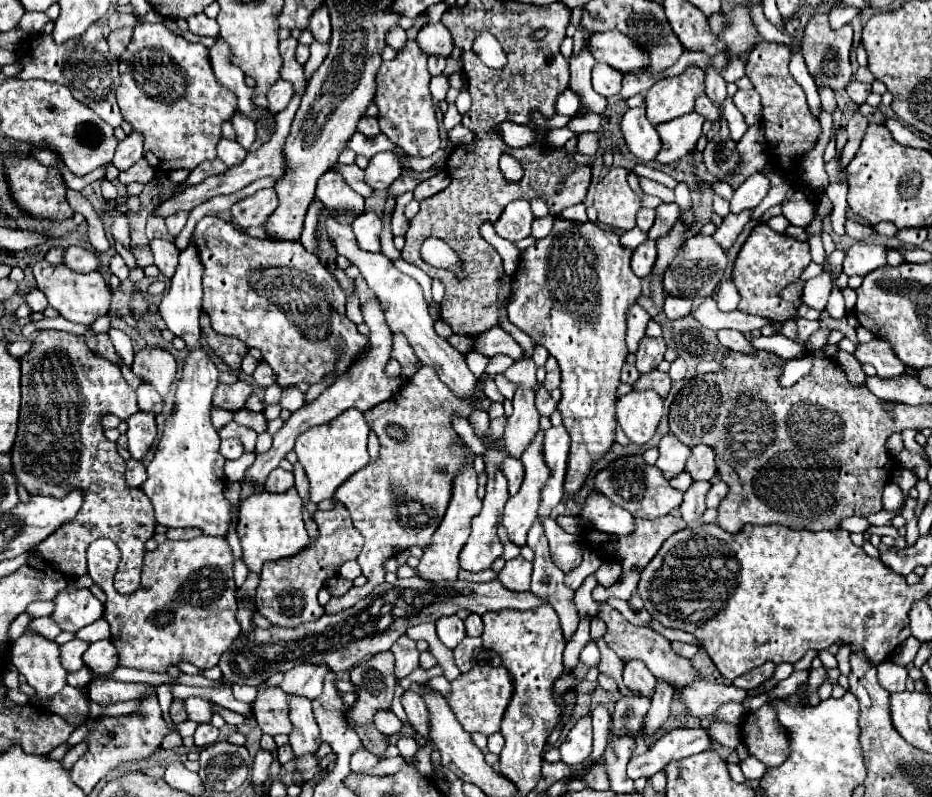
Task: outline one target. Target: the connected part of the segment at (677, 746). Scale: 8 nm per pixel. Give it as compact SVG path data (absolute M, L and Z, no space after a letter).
M703 727L697 729L673 729L671 733L663 735L653 749L649 749L645 755L633 757L629 761L629 777L651 777L657 771L661 771L667 763L679 761L685 757L691 757L695 753L701 753L709 747L709 733Z

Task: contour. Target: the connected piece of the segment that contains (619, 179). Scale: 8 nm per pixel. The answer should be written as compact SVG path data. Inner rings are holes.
M611 167L595 189L599 223L623 231L635 227L635 215L641 209L639 197L627 183L627 173L623 167Z

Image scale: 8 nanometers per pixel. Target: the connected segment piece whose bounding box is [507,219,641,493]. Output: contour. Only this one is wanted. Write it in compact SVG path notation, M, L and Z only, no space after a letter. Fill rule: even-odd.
M555 219L551 233L545 239L539 239L535 245L527 247L525 251L521 251L521 259L517 265L517 271L513 275L513 283L511 283L511 297L507 303L507 311L509 311L509 319L513 325L517 325L521 331L525 331L535 343L543 345L559 363L561 367L561 401L557 405L557 409L563 415L563 425L571 435L571 449L569 449L569 461L567 461L567 475L565 475L565 491L567 493L577 493L581 489L581 485L585 483L587 473L591 471L593 461L599 459L599 455L603 455L611 443L615 441L615 389L619 385L619 371L621 365L625 363L625 355L627 355L627 347L625 347L625 313L627 307L641 295L641 279L633 275L631 267L629 267L629 259L631 259L631 249L623 249L623 245L619 245L619 233L615 231L605 231L601 229L597 223L575 223L575 221L563 221L563 219Z

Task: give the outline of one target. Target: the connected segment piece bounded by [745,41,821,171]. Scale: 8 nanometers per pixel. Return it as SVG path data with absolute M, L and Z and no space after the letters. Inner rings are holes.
M761 41L751 53L747 61L747 77L751 79L755 91L761 95L761 105L763 105L763 129L767 137L767 155L773 159L773 163L781 169L791 171L795 161L801 159L817 141L821 127L819 121L811 117L811 111L807 107L805 93L801 85L793 79L789 73L789 47L781 43L771 43L771 41Z

